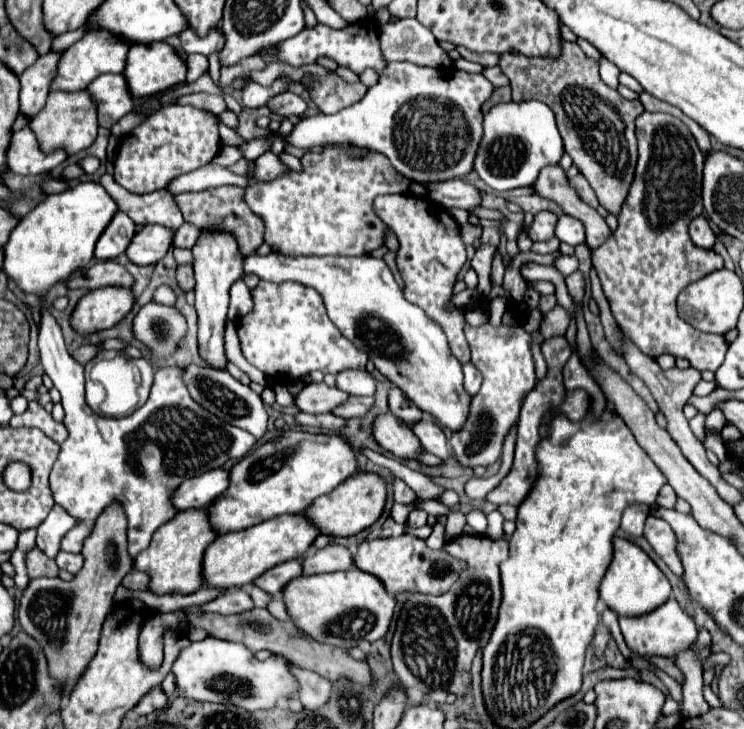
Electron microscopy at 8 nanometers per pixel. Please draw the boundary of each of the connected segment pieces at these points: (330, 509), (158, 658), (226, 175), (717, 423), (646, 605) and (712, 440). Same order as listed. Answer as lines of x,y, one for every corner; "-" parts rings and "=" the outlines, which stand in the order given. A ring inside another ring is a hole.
360,472
338,484
330,494
324,494
312,502
306,514
318,526
320,534
334,534
334,536
352,536
360,530
372,526
386,504
386,482
382,476
374,472
=
156,614
152,618
146,618
146,624
140,632
140,658
144,664
158,666
163,661
162,634
168,626
174,626
174,630
180,630
184,626
184,614
=
206,164
204,168
198,168
190,174
178,176
172,186
168,186
168,190
172,194
180,194
180,192
198,192
198,190
206,190
212,186
240,186
246,188
248,186
248,176
238,176
234,172
230,172
228,168
222,168
218,164
=
714,410
714,412
710,412
708,416
706,416
706,422
704,422
704,428
708,430
708,432
720,432
722,428
724,428
724,416
722,416
722,412
718,412
718,410
=
614,538
612,546
612,562
598,588
602,602
618,616
642,616
664,604
670,598
670,582
662,574
662,570
652,562
652,558
640,546
624,538
=
706,434
706,442
704,442
704,446
706,446
708,450
712,450
712,452
718,456
718,460
720,460
720,462
724,462
724,460
726,460
724,442
722,442
722,438
720,438
720,436
712,436
712,434

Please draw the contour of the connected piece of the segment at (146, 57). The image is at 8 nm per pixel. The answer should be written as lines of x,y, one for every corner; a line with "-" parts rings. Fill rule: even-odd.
150,42
150,44
132,44
124,68
124,76
128,80
130,92
134,98
148,98
160,92
166,92
186,80
186,62
178,56
178,52
166,42

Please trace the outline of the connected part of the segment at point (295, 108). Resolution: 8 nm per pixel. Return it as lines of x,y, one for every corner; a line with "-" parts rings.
280,92
272,100
268,100
266,106
272,114
278,114
282,118
290,118
290,116
304,118
304,114
308,110
308,104
294,92

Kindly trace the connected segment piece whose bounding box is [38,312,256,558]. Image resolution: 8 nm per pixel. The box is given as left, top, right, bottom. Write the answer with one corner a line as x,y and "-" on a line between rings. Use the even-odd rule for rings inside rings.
48,312
42,314
42,326
40,326
40,334
38,334
38,348
40,348
40,356
42,356
42,364
44,364
46,374
50,376
50,380
54,382
58,392
62,394
62,408
64,408
64,414
66,414
64,416
64,426
68,428
68,438
64,440
64,444
60,444
58,460
56,460
52,472
50,472
50,490
52,490
55,503
62,506
78,520
78,524
62,538
62,550
66,550
66,552
80,552
86,536
92,532
92,526
94,526
96,518
114,500
118,500
122,504
124,512
126,512
128,522
127,548
130,556
134,558
144,548
148,548
152,534
162,524
172,520
172,516
176,516
178,510
172,504
172,492
184,480
188,480
192,476
198,476
202,472
208,472
212,468
220,468
220,466
228,464
230,460
244,458
256,442
256,438
252,434
248,434
246,430
240,430
240,428
236,428
228,422
222,422
212,412
208,412
206,408
196,404
192,400
184,380
182,380
184,368
180,368
180,366
170,366
170,368
156,370
148,402
142,408
138,408
132,416
112,420
112,418
104,418
104,416
94,414
88,408
88,404
84,402
84,398
82,398
84,366
80,362
76,362
66,352
62,330

